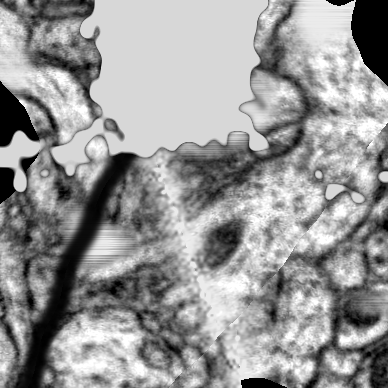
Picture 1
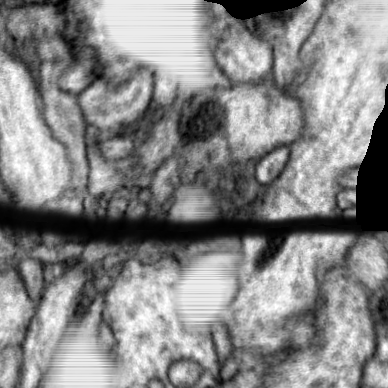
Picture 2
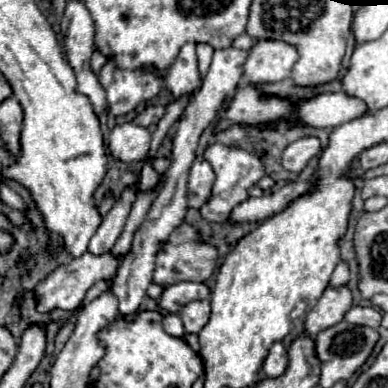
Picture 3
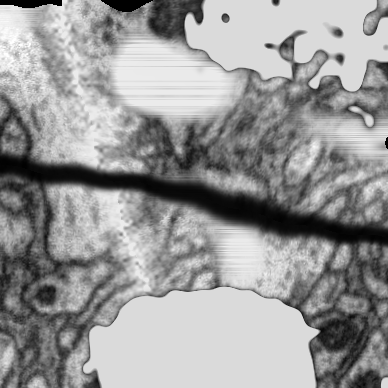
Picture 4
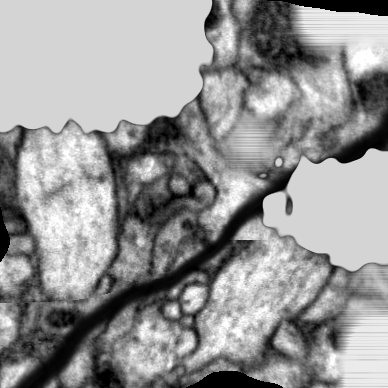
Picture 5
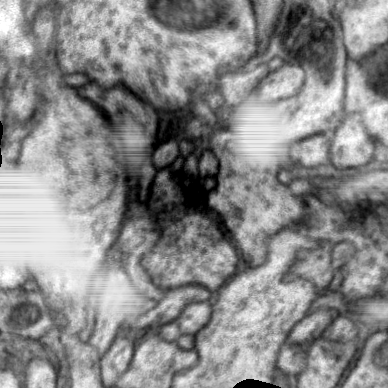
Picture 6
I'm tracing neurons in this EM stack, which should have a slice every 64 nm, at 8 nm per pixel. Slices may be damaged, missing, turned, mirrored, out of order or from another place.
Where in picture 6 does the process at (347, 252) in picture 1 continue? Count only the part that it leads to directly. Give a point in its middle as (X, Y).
(309, 329)

